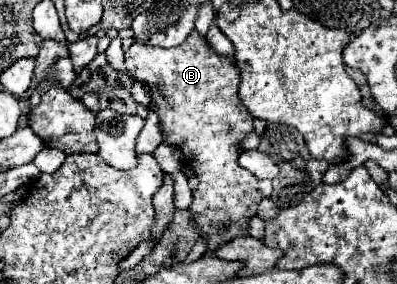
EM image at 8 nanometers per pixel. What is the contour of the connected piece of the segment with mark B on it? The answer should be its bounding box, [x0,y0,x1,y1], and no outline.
[125,31,261,249]

